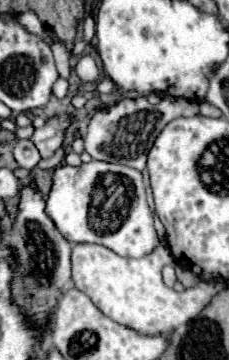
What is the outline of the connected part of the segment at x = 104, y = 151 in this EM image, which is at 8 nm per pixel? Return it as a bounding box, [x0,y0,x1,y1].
[85,98,199,170]

